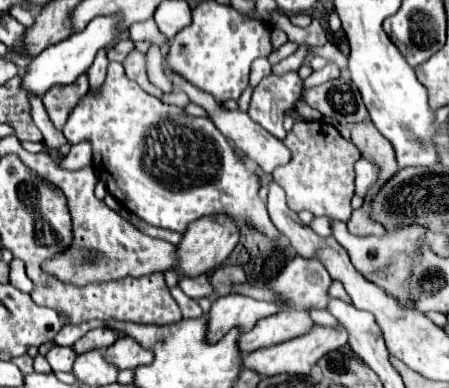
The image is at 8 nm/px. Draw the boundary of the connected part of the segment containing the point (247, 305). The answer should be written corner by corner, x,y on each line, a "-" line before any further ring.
222,295
212,303
212,311
208,313
208,341
212,341
212,343
220,341
232,327
238,327
242,331
250,331
260,319
270,317
278,311
280,309
268,301
256,301
246,295

